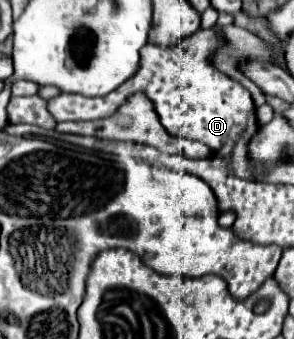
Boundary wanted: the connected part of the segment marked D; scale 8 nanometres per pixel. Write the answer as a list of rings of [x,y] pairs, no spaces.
[[[214,25],[210,29],[198,29],[194,35],[182,39],[176,47],[160,47],[148,43],[142,49],[138,73],[124,81],[118,89],[104,97],[60,93],[48,101],[48,111],[56,121],[106,119],[112,117],[128,101],[128,97],[142,91],[154,103],[154,111],[158,113],[164,129],[168,129],[176,137],[204,143],[214,151],[214,155],[228,163],[236,177],[246,181],[258,181],[258,177],[266,173],[266,165],[254,161],[248,155],[248,145],[260,129],[256,119],[256,105],[250,93],[238,81],[218,71],[212,61],[216,49],[224,45],[224,37],[220,35],[220,31],[220,25]]]

